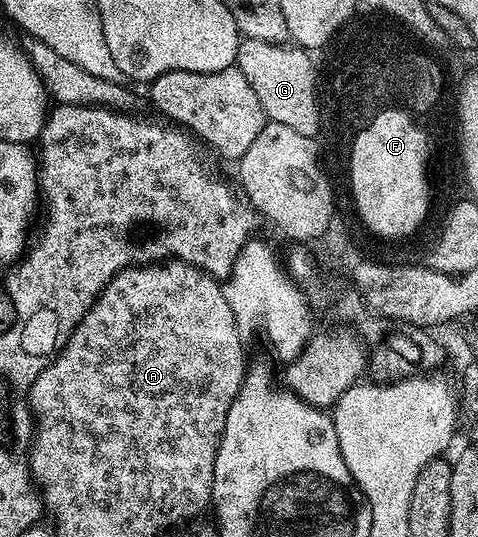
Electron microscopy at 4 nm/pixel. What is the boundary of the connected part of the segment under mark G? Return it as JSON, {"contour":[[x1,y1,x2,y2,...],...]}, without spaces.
{"contour":[[243,38,237,48,235,65,245,72,245,80,249,80,253,92,257,92,257,100,261,100,261,108,270,121,285,124,301,132,301,136,315,138,319,129,316,127,312,87,317,83,317,77,310,57,312,55,302,46]]}

